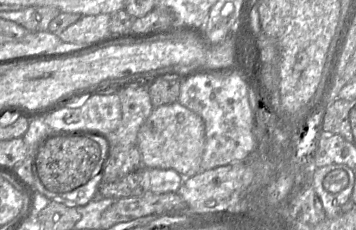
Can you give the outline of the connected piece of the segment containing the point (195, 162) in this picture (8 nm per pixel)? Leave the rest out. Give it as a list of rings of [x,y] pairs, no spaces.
[[[177,101],[154,108],[140,127],[136,143],[143,167],[174,169],[189,178],[200,172],[205,146],[205,126],[202,118]]]

